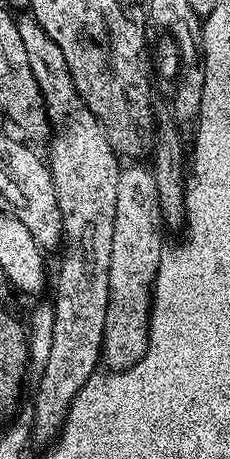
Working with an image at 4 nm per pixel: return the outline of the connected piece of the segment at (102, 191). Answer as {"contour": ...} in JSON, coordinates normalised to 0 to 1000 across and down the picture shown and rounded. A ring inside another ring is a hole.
{"contour":[[[135,35],[96,37],[74,46],[70,59],[78,61],[78,78],[96,78],[96,98],[113,105],[113,131],[130,131],[130,148],[148,157],[148,174],[165,174],[165,192],[174,207],[191,220],[191,242],[209,248],[209,270],[217,277],[217,307],[204,312],[209,336],[200,333],[200,351],[209,355],[209,373],[226,377],[226,392],[235,397],[235,418],[252,436],[252,462],[270,471],[270,505],[278,508],[270,521],[270,547],[278,556],[261,562],[261,590],[243,597],[243,649],[235,647],[235,741],[217,741],[217,784],[200,784],[187,806],[165,817],[174,834],[157,841],[157,885],[148,882],[148,900],[139,904],[139,932],[148,939],[148,954],[174,963],[222,965],[230,956],[257,948],[261,937],[278,930],[278,908],[296,902],[304,880],[322,871],[322,863],[374,837],[374,828],[404,813],[422,808],[426,791],[443,780],[443,756],[452,752],[452,717],[461,715],[461,671],[478,654],[478,538],[496,523],[496,460],[504,440],[513,436],[513,383],[522,381],[522,364],[530,359],[526,346],[504,346],[513,340],[509,329],[496,325],[487,309],[470,296],[470,285],[457,283],[452,272],[435,268],[409,244],[378,233],[361,222],[357,209],[326,190],[322,174],[309,170],[304,148],[291,146],[287,129],[270,118],[265,105],[187,68],[187,61],[157,50],[152,41]]]}

